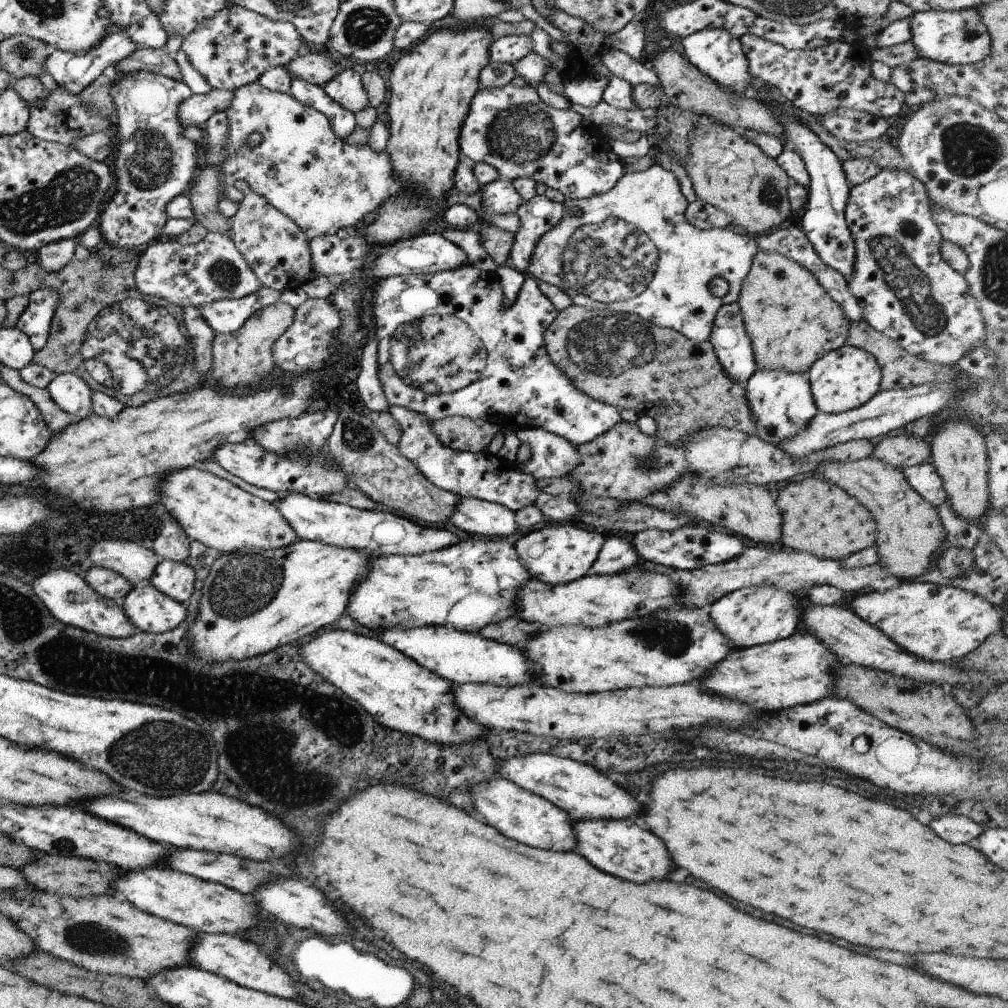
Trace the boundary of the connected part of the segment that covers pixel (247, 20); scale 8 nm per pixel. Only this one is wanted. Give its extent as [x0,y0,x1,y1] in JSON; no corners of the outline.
[181,4,302,91]

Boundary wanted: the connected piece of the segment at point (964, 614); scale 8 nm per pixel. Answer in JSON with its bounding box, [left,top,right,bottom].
[850,580,1002,663]

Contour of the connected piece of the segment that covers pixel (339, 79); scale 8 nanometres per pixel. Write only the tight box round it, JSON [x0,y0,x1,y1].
[323,64,368,114]

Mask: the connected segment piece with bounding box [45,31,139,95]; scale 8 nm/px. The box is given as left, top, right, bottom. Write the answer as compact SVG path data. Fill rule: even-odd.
M122 31L109 34L103 39L103 42L87 53L71 54L56 49L50 56L47 56L45 62L46 73L49 73L65 91L70 94L79 95L87 86L90 86L102 73L108 73L126 56L130 56L134 50L139 50L138 46L130 42L130 36Z

